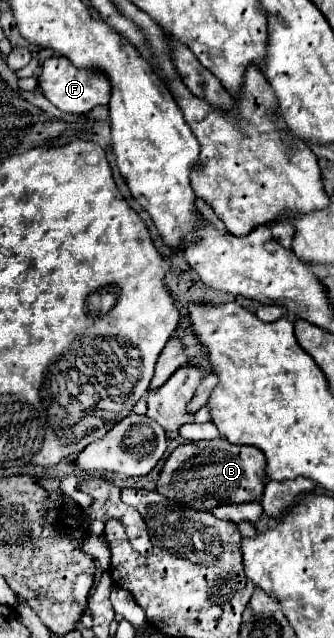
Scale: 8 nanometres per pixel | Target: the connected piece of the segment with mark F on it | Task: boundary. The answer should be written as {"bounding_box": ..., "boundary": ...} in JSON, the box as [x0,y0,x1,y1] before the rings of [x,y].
{"bounding_box":[38,57,112,113],"boundary":[[[50,57],[50,59],[46,59],[44,65],[42,65],[42,73],[40,73],[38,81],[40,81],[44,97],[52,105],[56,105],[58,109],[68,111],[68,113],[88,113],[88,111],[92,111],[98,105],[106,107],[110,103],[112,87],[110,87],[108,77],[102,71],[78,69],[64,57]]]}

